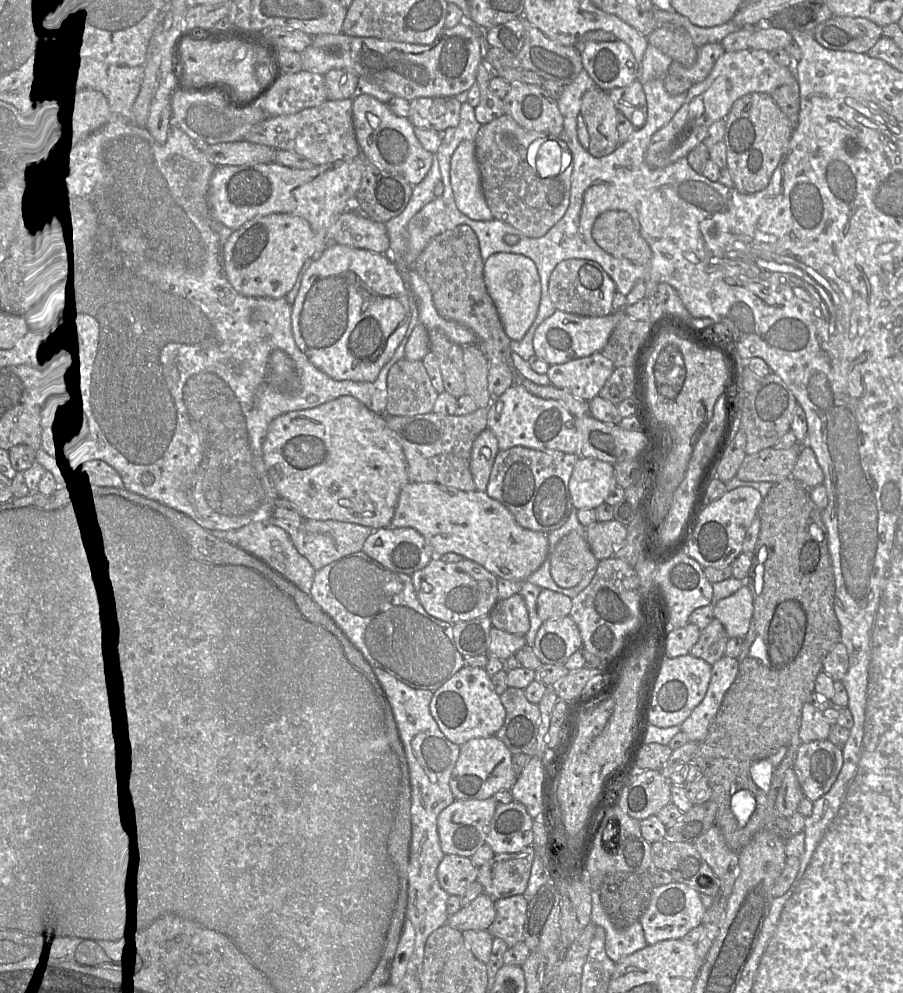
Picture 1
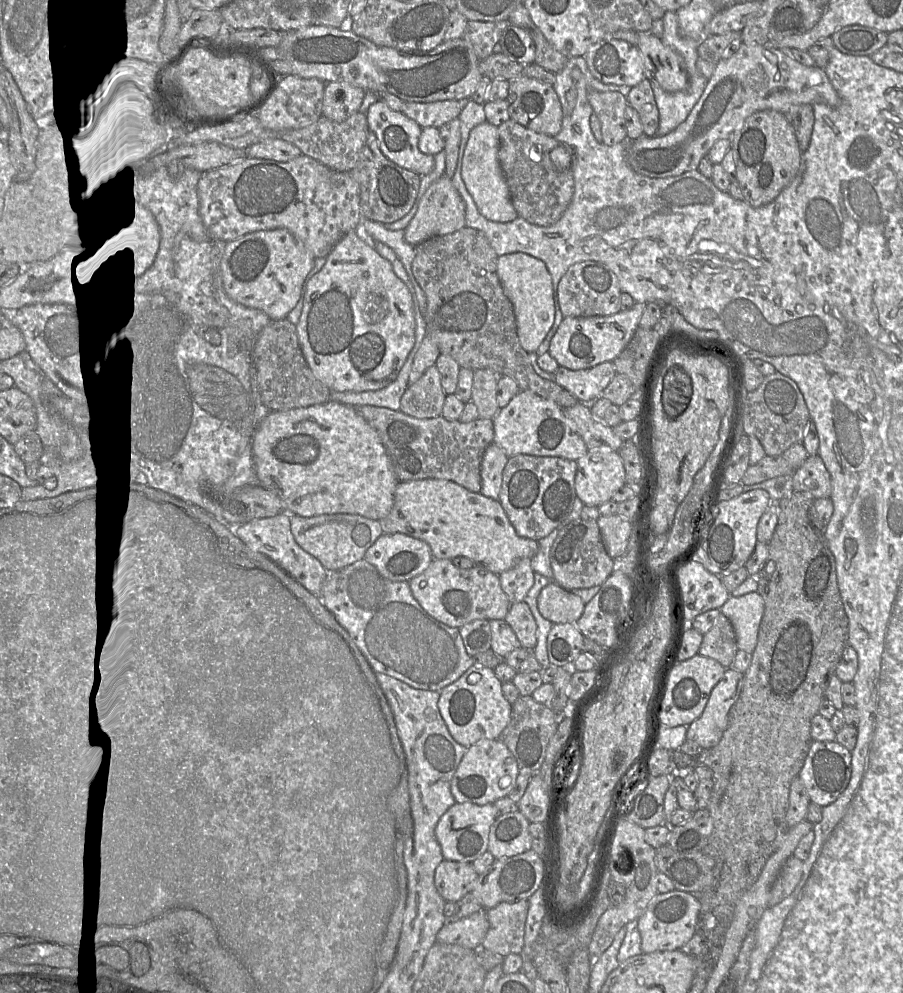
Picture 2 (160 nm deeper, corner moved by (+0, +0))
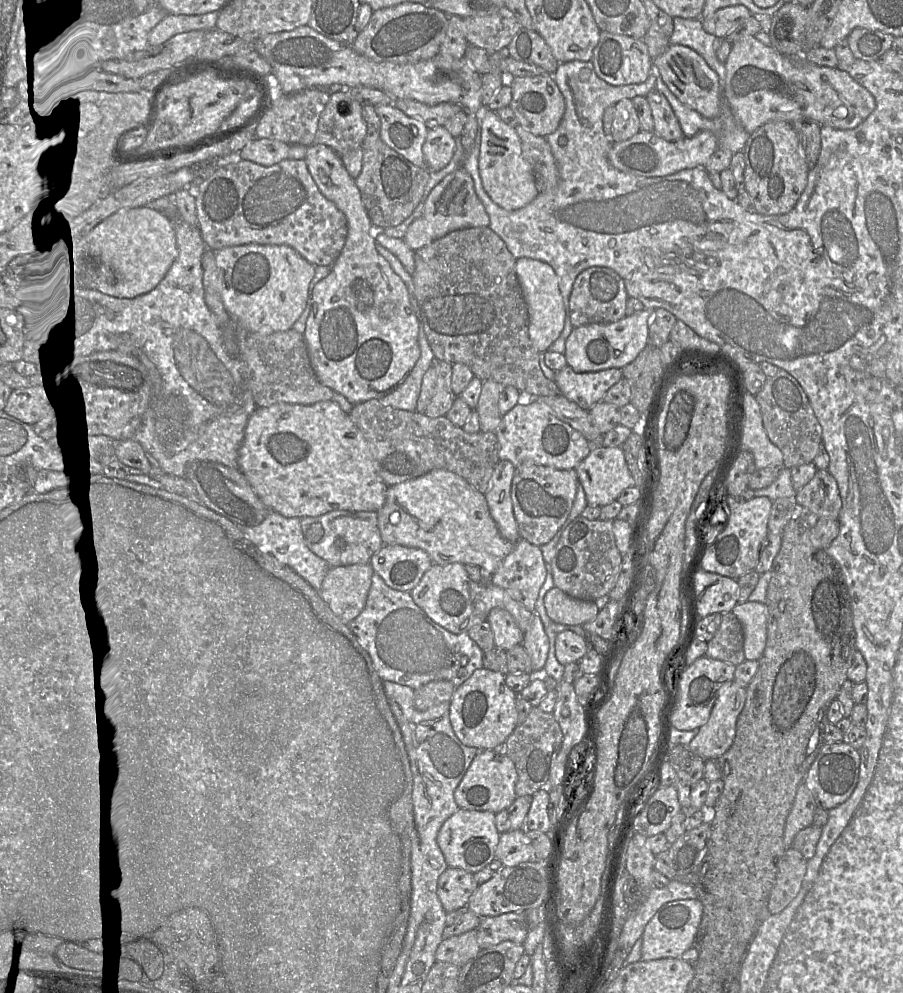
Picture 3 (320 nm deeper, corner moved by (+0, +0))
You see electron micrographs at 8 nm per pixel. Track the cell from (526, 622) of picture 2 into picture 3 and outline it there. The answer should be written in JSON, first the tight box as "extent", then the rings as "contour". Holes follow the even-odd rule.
{"extent":[521,613,549,673],"contour":[[[533,613],[532,623],[523,634],[521,645],[530,657],[533,672],[539,673],[544,668],[548,657],[549,640],[542,621],[536,613]]]}

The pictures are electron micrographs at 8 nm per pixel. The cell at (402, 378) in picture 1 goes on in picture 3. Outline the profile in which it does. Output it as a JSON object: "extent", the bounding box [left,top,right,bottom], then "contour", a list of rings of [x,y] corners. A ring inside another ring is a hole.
{"extent":[424,361,457,418],"contour":[[[435,361],[435,366],[437,375],[435,393],[424,411],[424,415],[430,418],[445,416],[457,397],[451,388],[452,364]]]}

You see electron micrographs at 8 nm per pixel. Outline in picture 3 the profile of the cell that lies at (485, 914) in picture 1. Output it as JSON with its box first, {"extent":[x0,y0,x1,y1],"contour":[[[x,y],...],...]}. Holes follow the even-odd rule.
{"extent":[435,930,481,967],"contour":[[[470,930],[461,935],[443,939],[437,947],[435,958],[438,962],[445,962],[462,967],[473,959],[481,947],[477,941],[477,930]]]}

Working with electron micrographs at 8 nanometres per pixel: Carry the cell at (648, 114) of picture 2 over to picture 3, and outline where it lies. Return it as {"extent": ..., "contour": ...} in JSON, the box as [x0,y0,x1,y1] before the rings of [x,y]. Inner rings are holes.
{"extent":[646,90,685,141],"contour":[[[652,90],[646,96],[651,107],[654,133],[667,141],[685,138],[680,123],[667,98],[659,91]]]}

